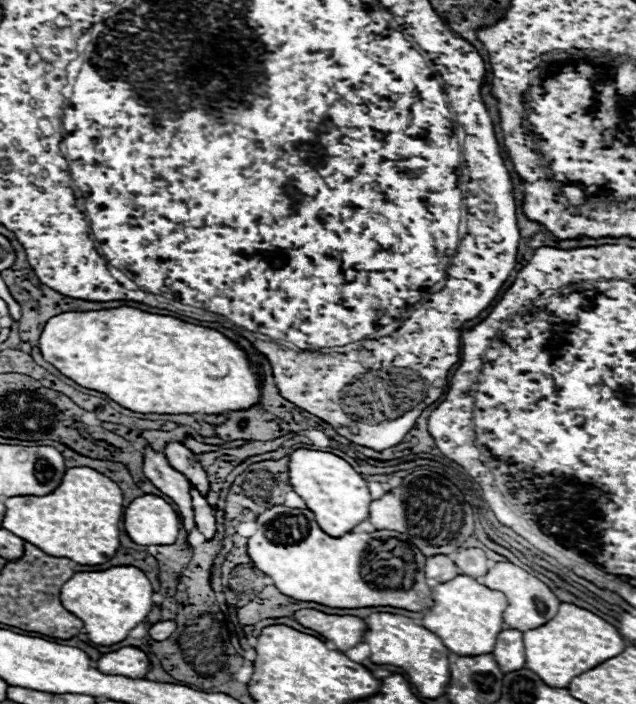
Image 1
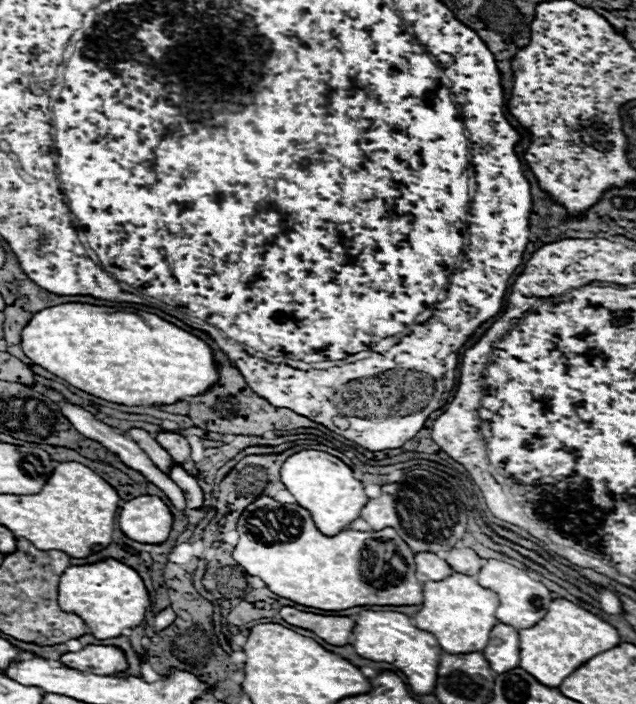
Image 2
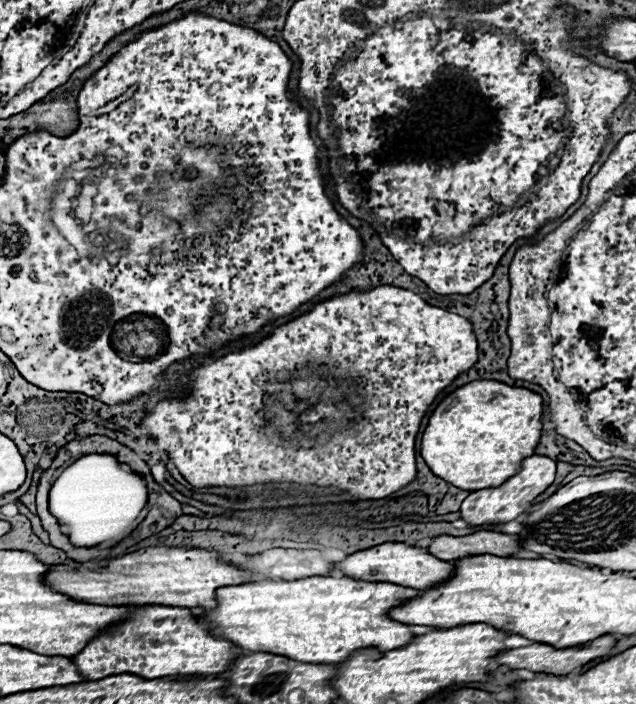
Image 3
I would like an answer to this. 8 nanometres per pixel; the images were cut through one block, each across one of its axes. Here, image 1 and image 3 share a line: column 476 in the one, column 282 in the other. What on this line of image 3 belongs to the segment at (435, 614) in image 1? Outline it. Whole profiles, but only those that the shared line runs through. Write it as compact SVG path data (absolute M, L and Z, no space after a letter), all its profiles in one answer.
M320 576L294 582L260 580L256 584L220 588L216 592L216 612L196 610L196 614L214 624L212 632L216 636L226 636L244 650L270 652L310 664L340 664L360 648L388 652L410 644L416 634L410 626L392 620L390 610L420 594L422 590L392 582L366 582L346 576Z

